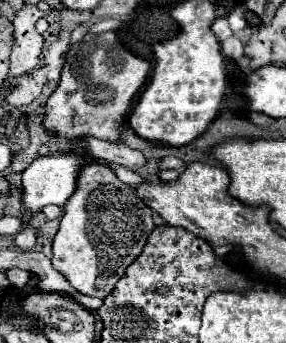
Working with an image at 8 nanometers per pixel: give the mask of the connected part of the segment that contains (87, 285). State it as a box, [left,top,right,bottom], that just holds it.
[53,159,153,299]

